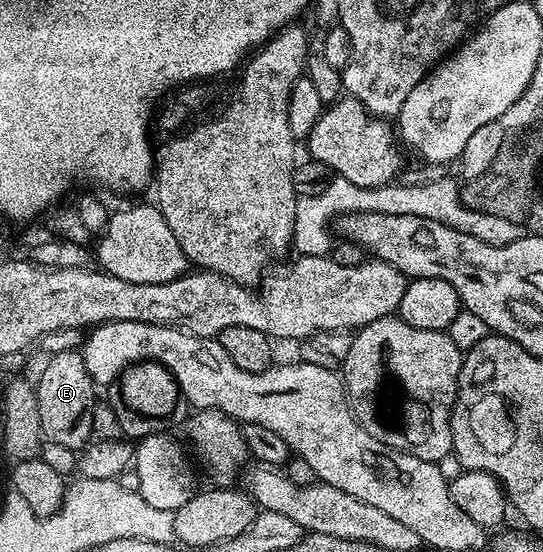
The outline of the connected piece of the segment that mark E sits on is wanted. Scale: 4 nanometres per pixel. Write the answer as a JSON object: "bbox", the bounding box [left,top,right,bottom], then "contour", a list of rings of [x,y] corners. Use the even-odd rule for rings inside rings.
{"bbox":[34,349,94,451],"contour":[[[76,349],[51,354],[47,360],[49,361],[45,363],[44,370],[40,373],[40,378],[35,378],[34,381],[36,399],[38,401],[40,436],[44,441],[62,443],[62,447],[70,447],[79,451],[89,444],[90,438],[93,436],[92,409],[94,398],[92,399],[92,389],[94,390],[94,383],[86,371],[86,363],[82,359],[82,355]]]}

